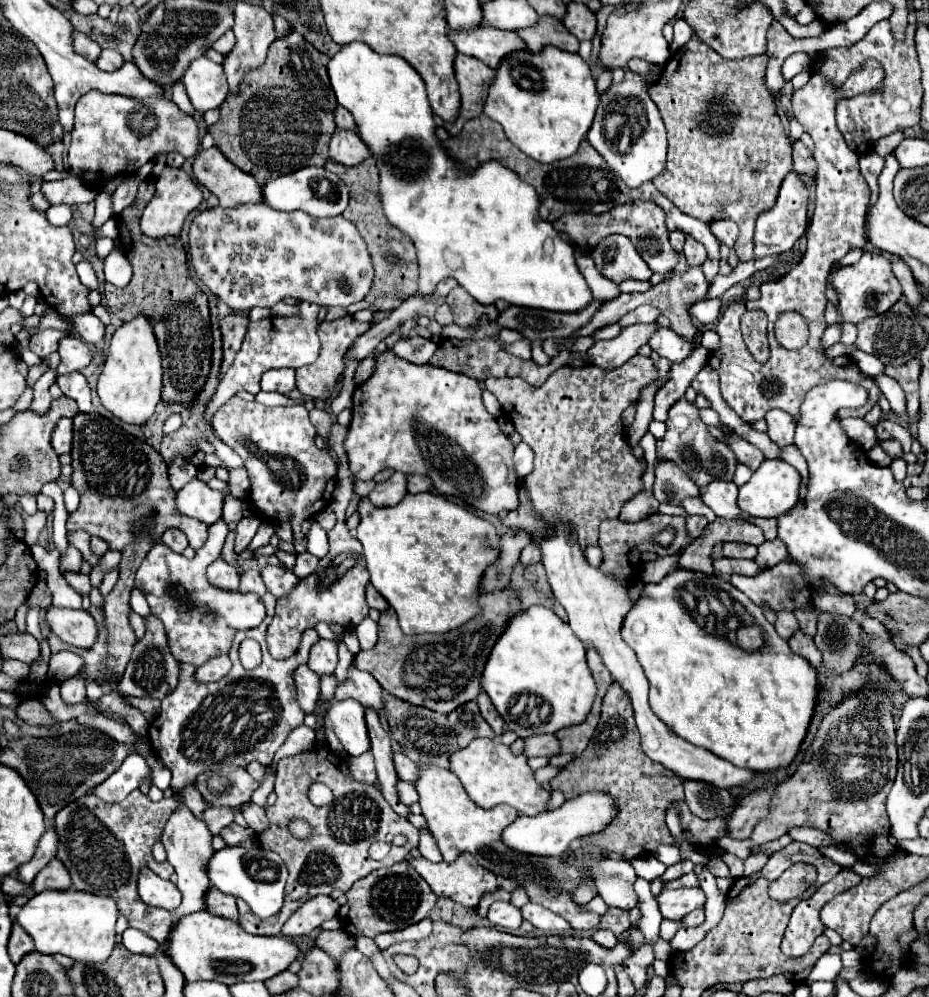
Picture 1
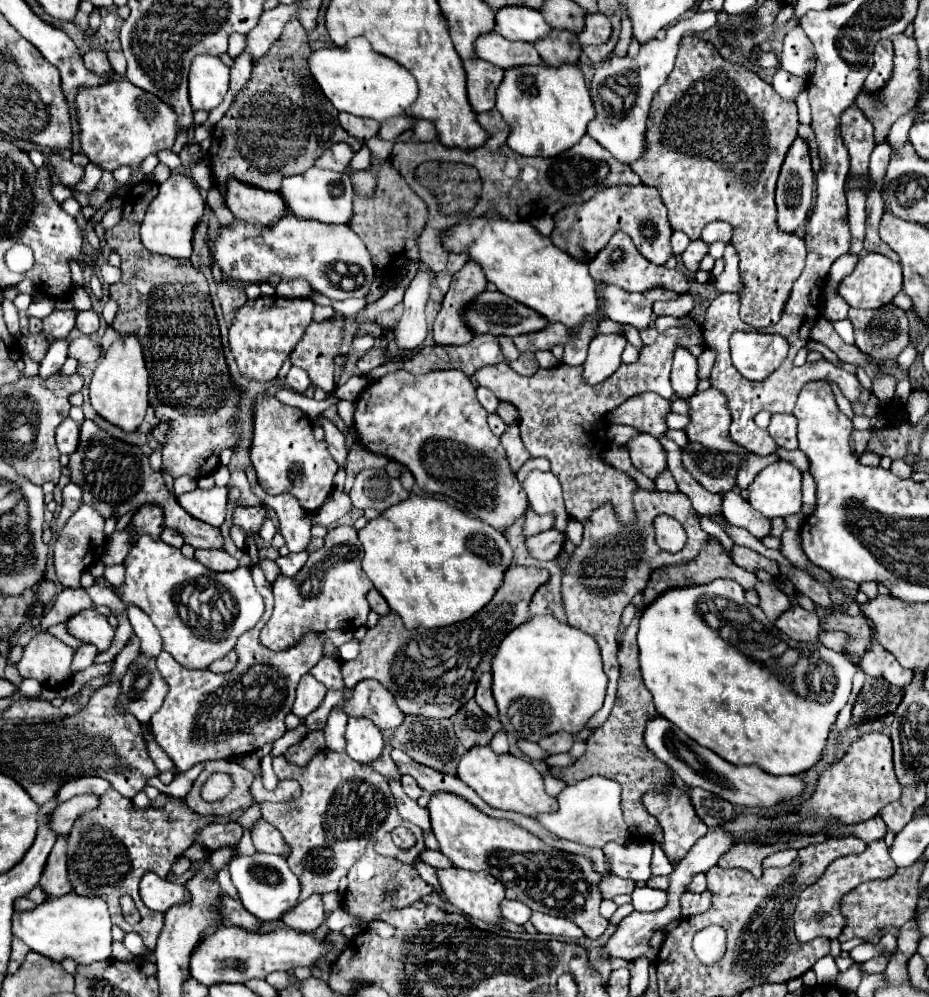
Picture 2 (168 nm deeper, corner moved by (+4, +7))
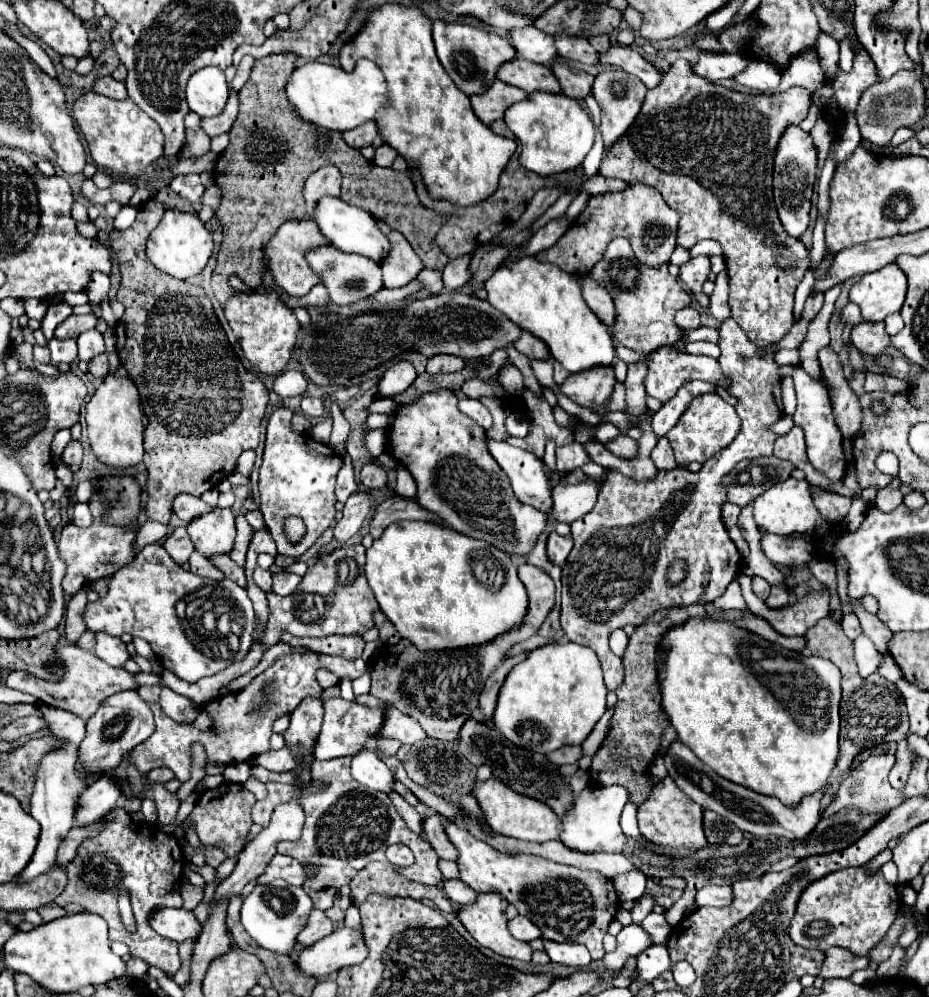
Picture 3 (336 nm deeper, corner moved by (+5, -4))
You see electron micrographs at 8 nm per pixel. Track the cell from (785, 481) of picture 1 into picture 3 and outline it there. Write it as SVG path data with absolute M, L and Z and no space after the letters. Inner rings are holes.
M789 477L783 483L777 483L775 487L767 489L763 495L759 495L753 503L753 515L755 523L775 535L793 535L793 533L809 533L811 537L823 537L829 529L831 523L821 517L817 511L813 497L811 497L811 483L809 481L797 481Z

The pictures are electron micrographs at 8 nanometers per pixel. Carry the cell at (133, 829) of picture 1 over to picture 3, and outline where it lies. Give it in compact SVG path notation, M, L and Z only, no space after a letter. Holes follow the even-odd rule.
M113 809L107 819L109 823L105 825L103 833L95 839L83 841L77 849L77 857L71 861L71 865L67 865L69 883L65 891L53 899L53 903L59 907L65 907L67 903L79 903L89 913L101 915L109 925L111 941L127 943L133 957L139 957L149 965L173 975L181 967L177 943L157 935L149 925L149 917L153 911L163 907L181 907L179 881L185 867L181 847L171 835L161 833L157 827L147 823L135 825L123 809ZM123 889L129 889L131 893L131 905L137 919L135 933L129 933L119 919L117 895Z

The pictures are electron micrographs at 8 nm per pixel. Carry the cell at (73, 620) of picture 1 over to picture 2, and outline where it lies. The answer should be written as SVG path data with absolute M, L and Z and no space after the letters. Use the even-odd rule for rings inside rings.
M82 610L66 620L68 632L88 644L94 644L100 652L108 650L114 638L114 628L108 624L106 616L96 610Z

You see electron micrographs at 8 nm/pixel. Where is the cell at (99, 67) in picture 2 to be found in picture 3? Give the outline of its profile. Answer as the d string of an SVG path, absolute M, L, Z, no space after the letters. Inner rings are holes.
M103 77L103 79L97 79L95 87L93 87L95 93L101 93L105 97L111 97L111 99L117 99L117 101L123 101L127 99L127 89L123 83L115 81L113 77Z

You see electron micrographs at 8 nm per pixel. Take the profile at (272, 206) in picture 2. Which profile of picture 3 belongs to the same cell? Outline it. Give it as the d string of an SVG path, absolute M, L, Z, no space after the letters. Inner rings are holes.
M301 219L301 221L283 223L265 247L265 263L267 263L275 283L293 297L307 295L315 285L321 283L321 279L319 279L319 275L315 275L315 271L311 271L309 263L305 261L305 253L315 247L323 247L323 245L331 245L331 241L327 241L327 237L321 235L315 221Z

